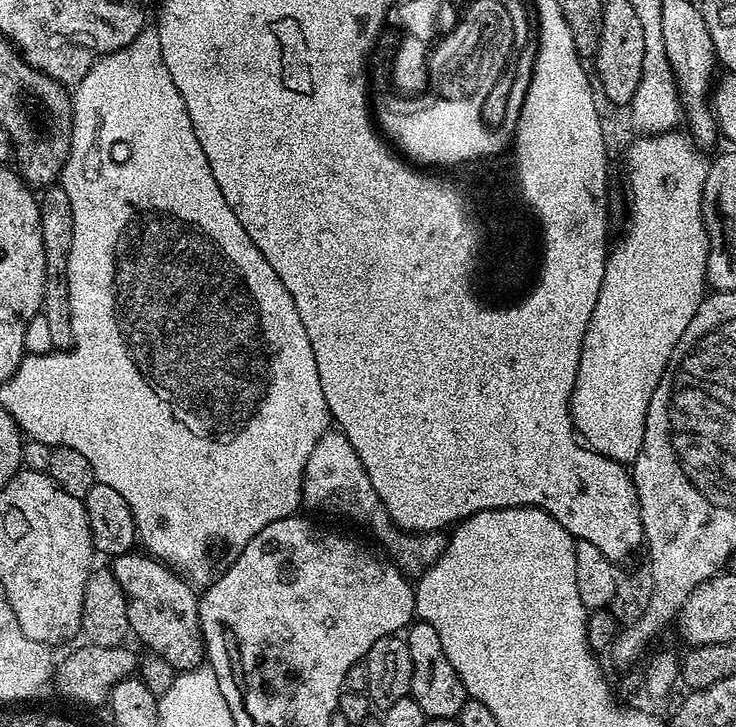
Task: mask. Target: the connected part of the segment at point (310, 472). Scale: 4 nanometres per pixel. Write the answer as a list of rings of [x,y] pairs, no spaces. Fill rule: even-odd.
[[[338,430],[325,432],[311,451],[304,471],[301,499],[306,508],[320,508],[356,522],[372,524],[375,534],[388,548],[388,554],[405,573],[419,573],[432,565],[444,550],[446,540],[441,533],[405,533],[397,528],[389,518],[389,512],[383,502],[378,498],[377,491],[374,490],[370,476],[366,474],[353,444]]]

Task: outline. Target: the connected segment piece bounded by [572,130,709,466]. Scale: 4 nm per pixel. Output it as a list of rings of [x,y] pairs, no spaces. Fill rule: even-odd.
[[[673,130],[656,135],[641,135],[629,146],[628,153],[624,156],[624,164],[628,167],[628,229],[625,230],[624,237],[617,244],[615,241],[614,247],[609,251],[606,270],[602,278],[602,290],[598,290],[598,302],[594,302],[594,314],[586,330],[578,374],[572,391],[572,426],[582,437],[583,443],[593,452],[601,452],[606,458],[616,460],[625,466],[631,465],[632,461],[638,458],[638,450],[642,450],[646,410],[650,406],[650,398],[654,398],[654,390],[670,362],[670,354],[674,354],[674,346],[678,346],[678,338],[686,334],[686,326],[690,326],[690,318],[694,318],[698,306],[704,301],[706,295],[708,235],[702,214],[702,194],[709,161],[704,160],[703,154],[700,153],[703,151],[694,143],[691,135],[681,132]]]

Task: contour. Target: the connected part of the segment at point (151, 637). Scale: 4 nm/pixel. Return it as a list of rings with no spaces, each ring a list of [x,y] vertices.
[[[133,550],[115,557],[110,569],[128,600],[129,626],[131,635],[137,636],[145,644],[149,653],[156,653],[177,670],[197,667],[205,659],[204,638],[200,635],[200,605],[198,592],[179,572],[168,567],[154,556],[140,550]]]

